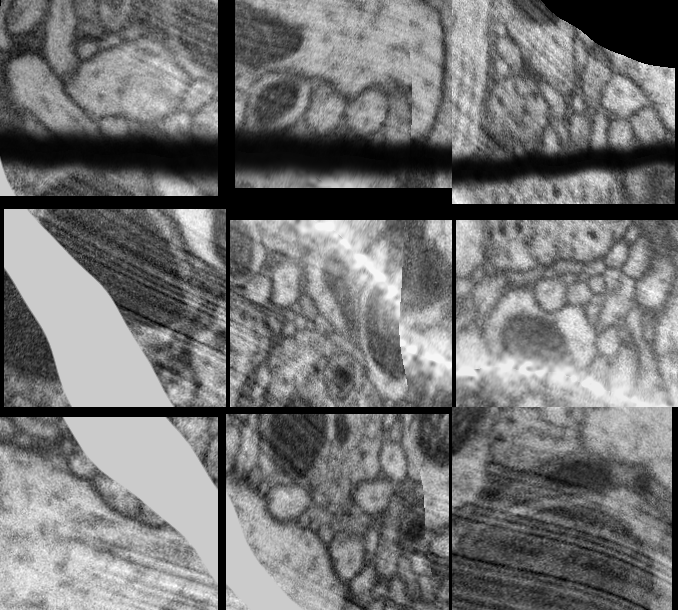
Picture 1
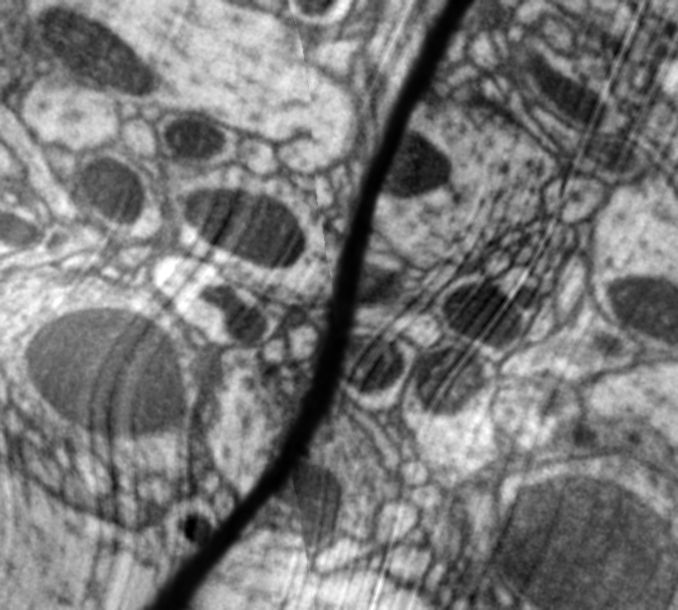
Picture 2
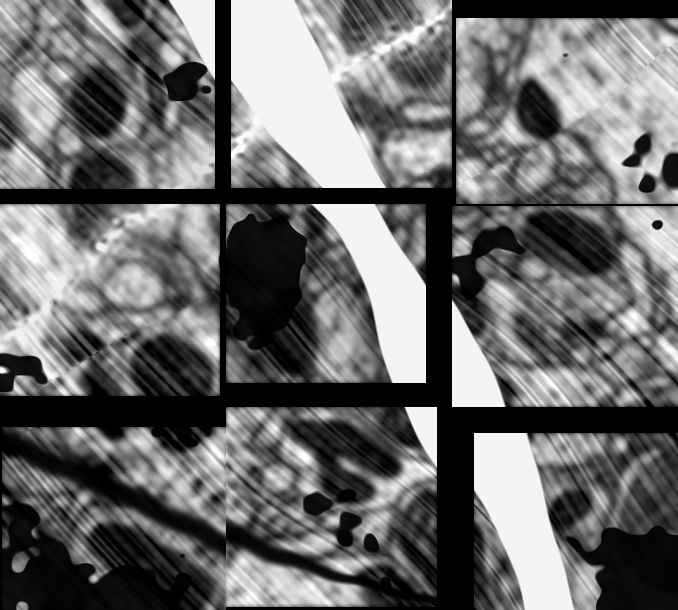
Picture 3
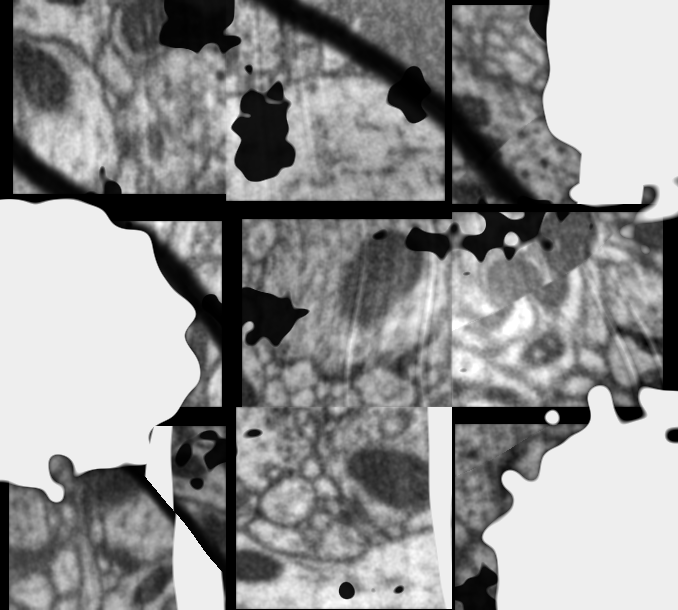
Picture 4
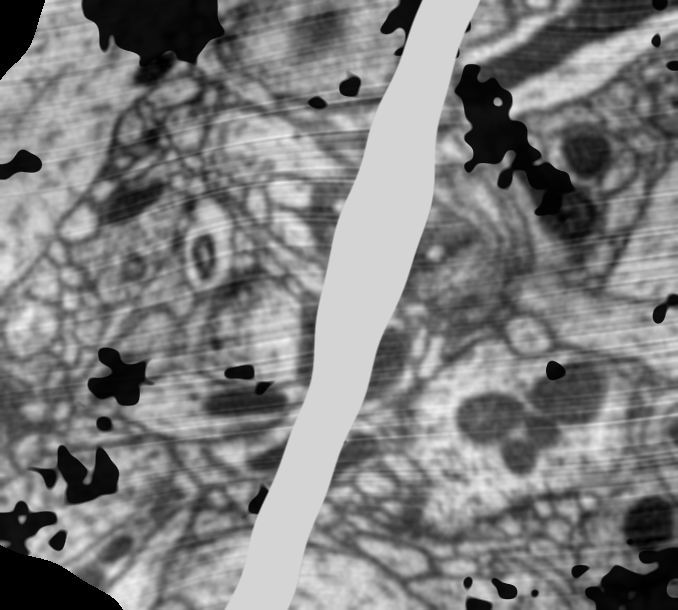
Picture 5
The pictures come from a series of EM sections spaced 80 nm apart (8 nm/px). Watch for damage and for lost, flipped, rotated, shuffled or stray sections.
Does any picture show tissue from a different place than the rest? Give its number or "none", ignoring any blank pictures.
none

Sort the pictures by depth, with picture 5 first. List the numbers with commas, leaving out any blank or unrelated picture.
5, 4, 3, 2, 1

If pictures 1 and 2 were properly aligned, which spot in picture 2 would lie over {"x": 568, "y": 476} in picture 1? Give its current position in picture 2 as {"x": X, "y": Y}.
{"x": 563, "y": 439}

